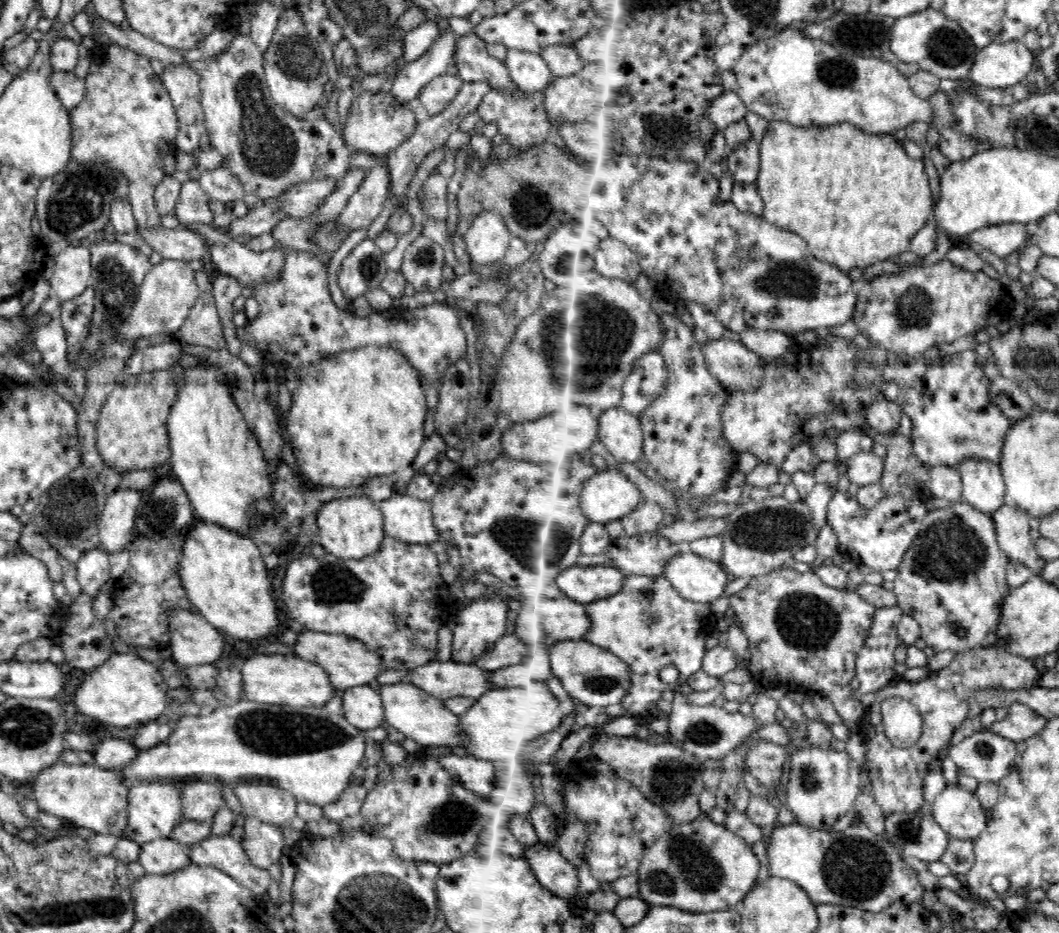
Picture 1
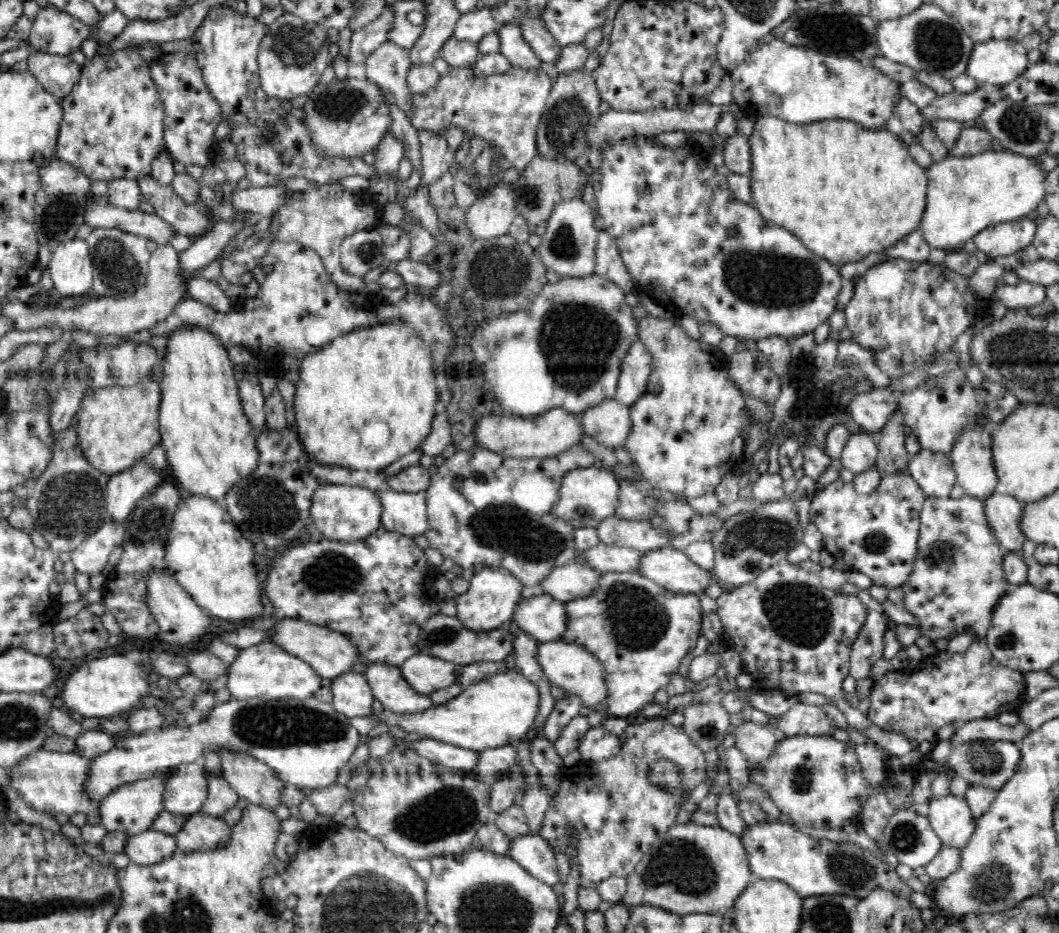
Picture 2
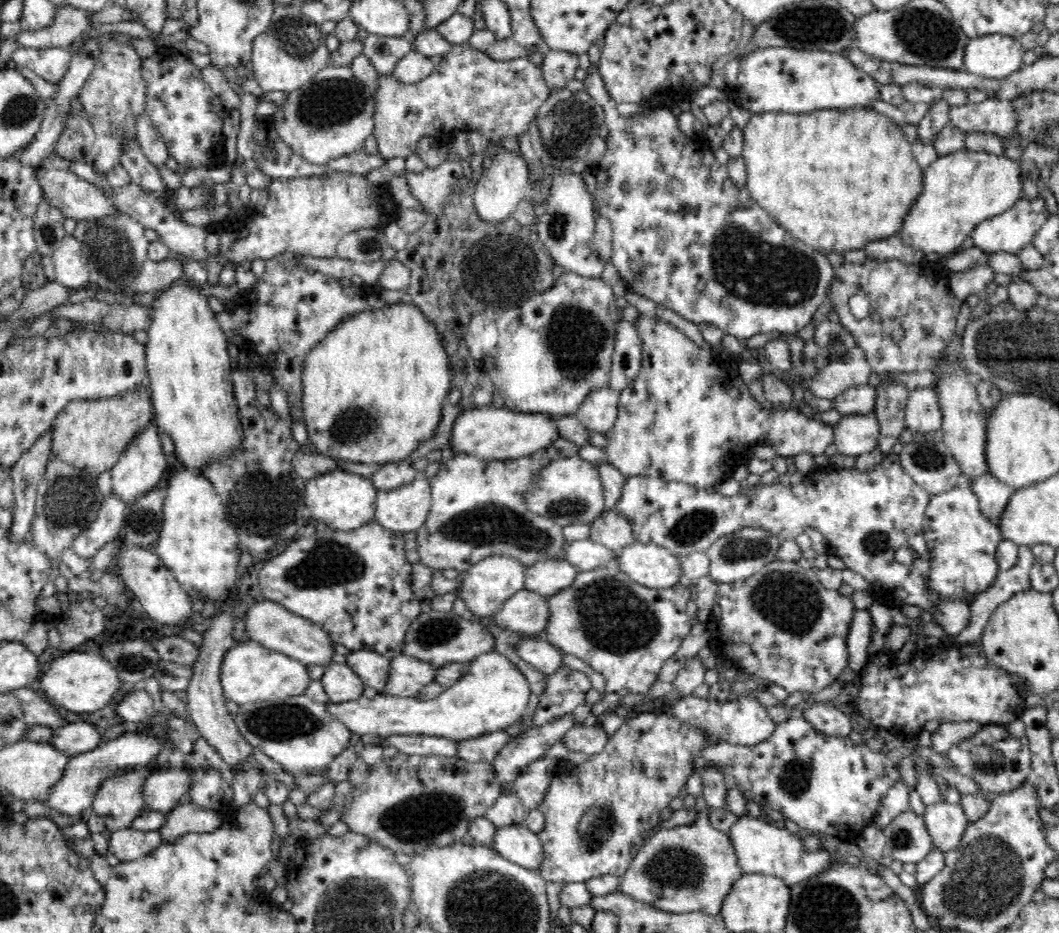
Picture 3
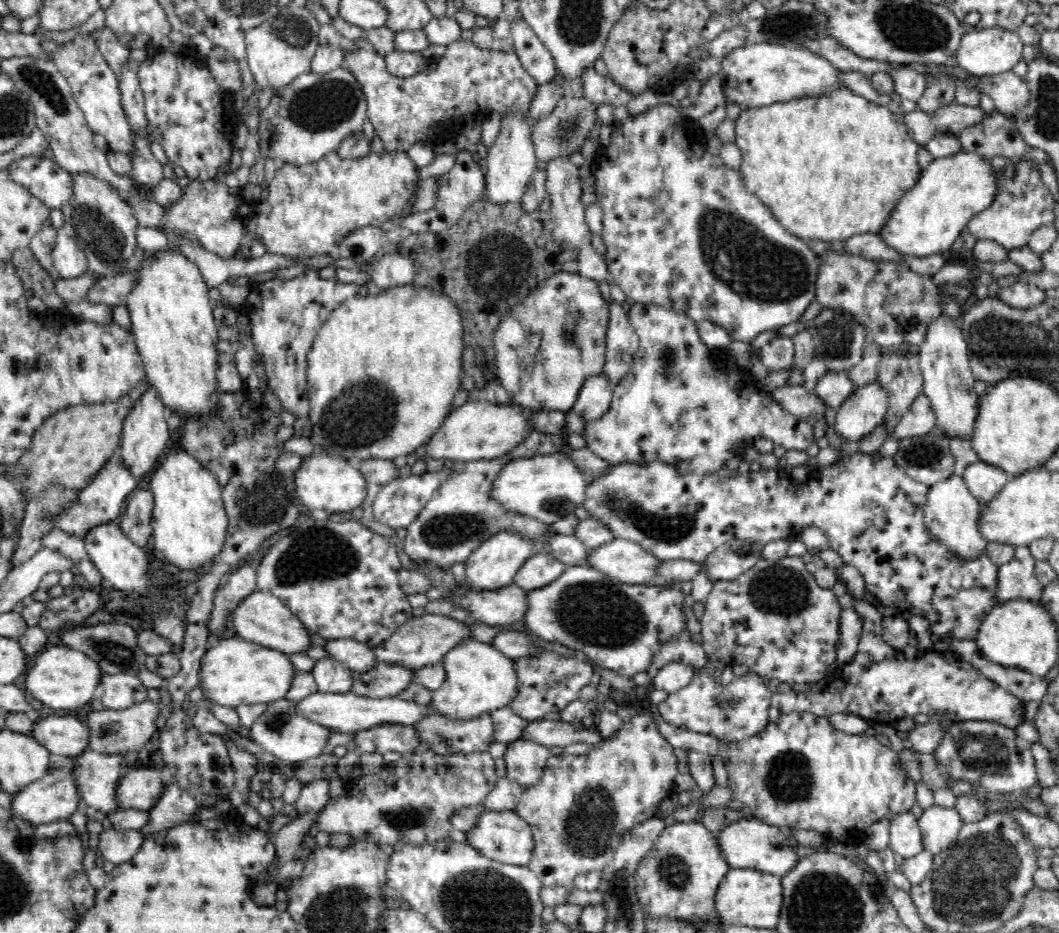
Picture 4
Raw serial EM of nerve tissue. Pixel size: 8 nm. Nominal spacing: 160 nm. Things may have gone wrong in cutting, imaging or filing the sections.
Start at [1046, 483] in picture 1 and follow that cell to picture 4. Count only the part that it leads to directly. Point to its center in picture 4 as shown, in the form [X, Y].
[1021, 422]

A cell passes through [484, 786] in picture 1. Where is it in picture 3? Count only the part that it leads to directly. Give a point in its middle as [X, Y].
[419, 745]

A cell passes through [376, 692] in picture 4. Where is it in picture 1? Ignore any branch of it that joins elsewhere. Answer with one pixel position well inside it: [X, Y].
[439, 679]

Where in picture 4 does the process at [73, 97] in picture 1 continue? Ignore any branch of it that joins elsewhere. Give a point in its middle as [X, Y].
[6, 45]

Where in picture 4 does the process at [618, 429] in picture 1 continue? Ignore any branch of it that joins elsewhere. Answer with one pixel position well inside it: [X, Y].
[596, 398]

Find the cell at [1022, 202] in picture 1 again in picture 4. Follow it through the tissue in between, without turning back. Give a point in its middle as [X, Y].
[951, 191]

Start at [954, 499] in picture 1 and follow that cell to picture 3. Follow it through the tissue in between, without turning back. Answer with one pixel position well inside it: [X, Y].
[930, 463]

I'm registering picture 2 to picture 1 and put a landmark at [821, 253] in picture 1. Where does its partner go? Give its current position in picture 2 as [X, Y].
[820, 257]

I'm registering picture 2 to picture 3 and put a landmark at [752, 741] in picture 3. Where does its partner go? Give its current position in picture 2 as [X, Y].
[752, 741]

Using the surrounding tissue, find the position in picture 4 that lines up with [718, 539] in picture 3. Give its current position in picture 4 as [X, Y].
[718, 539]

